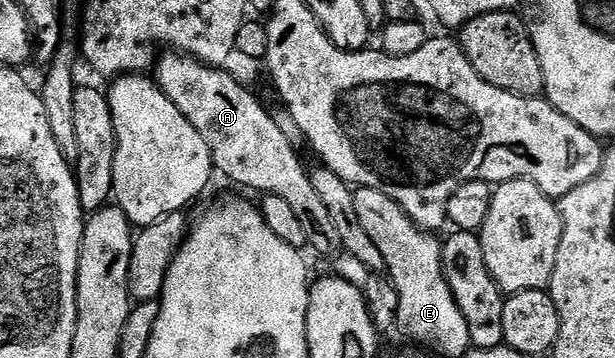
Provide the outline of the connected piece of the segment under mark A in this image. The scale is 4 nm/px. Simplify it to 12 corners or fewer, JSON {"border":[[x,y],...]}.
{"border":[[175,49],[154,82],[230,182],[341,250],[301,152],[228,72]]}

